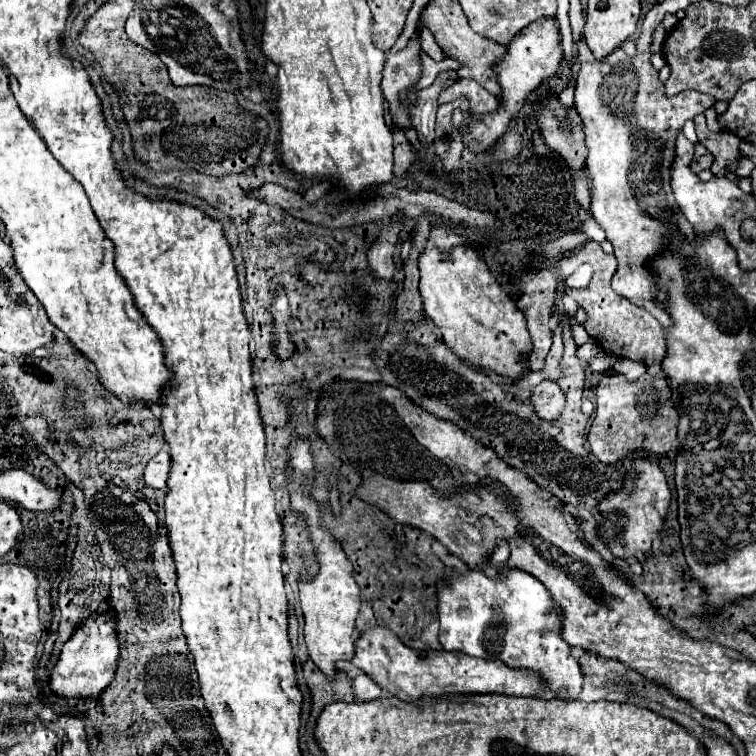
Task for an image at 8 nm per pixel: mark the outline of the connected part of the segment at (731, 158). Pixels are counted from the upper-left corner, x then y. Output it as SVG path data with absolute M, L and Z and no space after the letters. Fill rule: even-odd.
M724 133L724 135L726 137L712 139L712 151L718 153L716 161L712 165L714 177L724 177L726 169L732 169L732 163L738 163L738 159L740 159L740 149L738 149L740 139L732 133Z

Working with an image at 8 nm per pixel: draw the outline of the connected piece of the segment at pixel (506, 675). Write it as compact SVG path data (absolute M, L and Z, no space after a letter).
M374 627L360 635L356 643L356 655L352 659L356 667L368 673L380 687L386 689L388 695L394 695L404 701L416 701L424 695L444 695L444 693L500 693L500 695L522 695L522 697L538 697L540 693L540 675L532 675L532 671L512 671L512 667L504 667L504 663L488 661L488 659L472 659L470 655L460 655L460 651L434 651L424 649L416 651L406 647L390 629Z

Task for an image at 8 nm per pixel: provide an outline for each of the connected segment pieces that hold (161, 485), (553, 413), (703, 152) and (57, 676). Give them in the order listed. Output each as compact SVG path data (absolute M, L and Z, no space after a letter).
M160 451L144 469L146 485L150 485L154 489L166 489L168 471L170 471L170 455L168 455L168 451Z
M542 381L538 387L534 387L534 395L530 397L530 403L534 405L534 411L544 421L554 421L560 417L566 397L560 391L560 387L554 381Z
M696 145L694 159L692 159L692 171L694 171L694 173L700 173L700 171L704 171L704 169L710 169L712 161L714 161L712 153L710 153L706 147Z
M112 609L94 613L86 617L70 641L64 645L60 653L60 661L52 669L50 687L60 697L98 697L114 679L120 643L116 635L116 613Z

